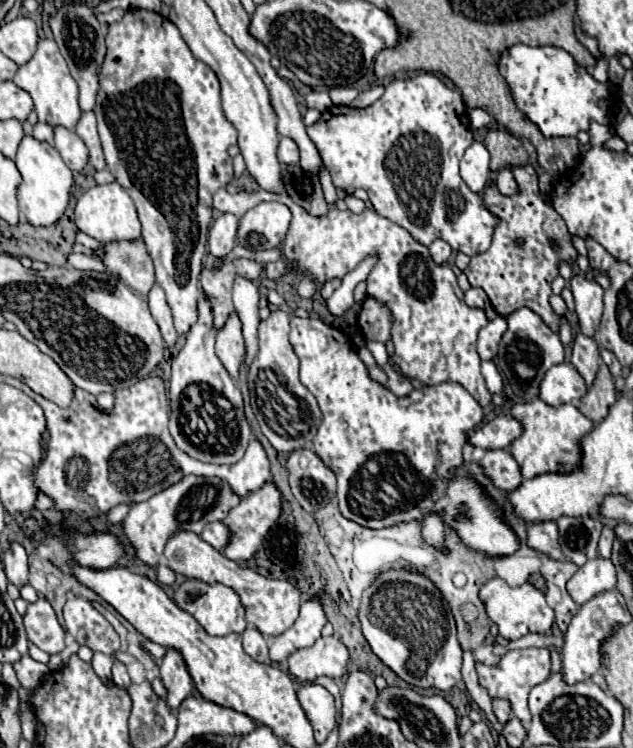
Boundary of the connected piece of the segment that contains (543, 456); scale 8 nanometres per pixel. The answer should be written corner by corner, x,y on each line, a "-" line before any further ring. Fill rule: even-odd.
536,399
532,403
514,405
512,415
520,419
524,427
522,437
510,445
510,453
520,463
524,479
534,479
544,473
572,473
580,469
580,439
592,431
594,421
584,417
574,405
550,407
544,401

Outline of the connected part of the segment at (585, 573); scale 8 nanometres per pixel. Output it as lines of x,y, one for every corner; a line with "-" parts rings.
604,557
586,561
568,581
568,593
578,605
586,603
596,593
604,593
614,587
616,587
616,569
612,561

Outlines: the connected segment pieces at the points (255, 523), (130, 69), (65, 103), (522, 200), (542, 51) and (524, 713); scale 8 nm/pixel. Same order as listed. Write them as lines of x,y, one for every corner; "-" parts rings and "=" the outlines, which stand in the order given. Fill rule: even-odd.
266,483
262,489
242,499
240,505
224,519
224,523
232,529
232,541
228,543
228,549
224,549
224,555
234,561
250,559
260,547
260,541
264,541
268,529
276,523
276,517
280,517
280,491
274,487
274,483
=
146,9
126,11
120,23
108,27
106,47
108,53
104,69
100,71
100,93
94,109
102,149
108,157
110,173
136,203
146,249
156,269
156,281
166,291
176,331
184,335
196,321
196,301
202,293
198,277
202,271
202,257
206,255
212,195
234,179
228,147
236,143
236,129
222,113
216,73
192,55
176,25
162,15
-
174,85
178,89
180,111
174,111
=
40,39
32,61
28,61
28,65
22,65
18,69
14,83
32,97
40,123
48,123
52,127
60,125
70,131
76,129
76,125
82,117
82,111
78,107
78,85
72,79
72,75
68,73
68,65
66,65
56,41
=
524,165
524,171
520,167
512,167
512,175
516,175
518,193
516,195
502,195
498,191
496,183
490,183
488,189
484,189
484,205
492,209
500,217
500,225
496,227
494,241
486,253
480,253
472,257
470,265
466,267
466,277
472,287
482,287
486,295
492,301
492,307
498,311
498,315
506,317
520,307
532,309
554,333
560,331
560,315
554,313
550,307
550,295
552,295
552,279
558,277
558,263
574,263
578,259
578,253
572,245
572,235
568,233
562,217
554,211
550,201
546,201
538,189
538,175
532,165
-
524,237
524,245
518,247
516,239
-
550,239
558,239
560,249
552,249
=
514,45
500,57
500,73
506,79
518,109
534,121
546,137
570,137
578,131
588,131
590,119
610,123
614,109
614,87
600,85
580,67
570,53
558,47
528,47
=
522,649
522,651
508,651
500,657
496,665
484,665
476,661
476,671
480,677
480,685
488,691
490,697
506,699
510,703
512,715
520,719
520,723
528,729
530,711
528,711
528,693
532,687
544,683
550,677
550,653
548,649

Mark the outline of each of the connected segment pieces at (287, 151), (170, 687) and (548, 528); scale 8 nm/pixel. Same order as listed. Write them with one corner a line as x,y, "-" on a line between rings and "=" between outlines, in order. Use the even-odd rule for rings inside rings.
282,137
280,145
278,145
278,159
292,165
298,163
298,145
296,141
292,141
290,137
=
168,649
162,665
160,665
160,677
168,691
166,703
170,709
178,709
180,703
192,693
192,679
188,677
188,671
184,669
184,661
180,661
180,653
174,649
=
536,521
528,525
528,545
540,553
550,555
552,559
566,561
566,555
558,543
558,525
556,521

